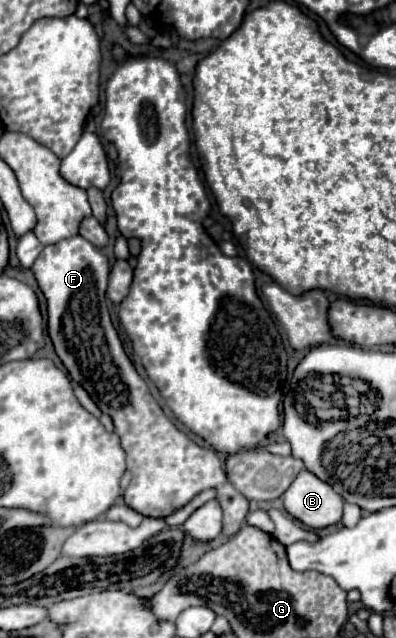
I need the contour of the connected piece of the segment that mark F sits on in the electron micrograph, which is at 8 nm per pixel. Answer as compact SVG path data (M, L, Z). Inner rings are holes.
M76 235L46 245L38 261L34 261L32 271L48 299L48 333L58 357L70 371L72 381L90 393L102 413L112 417L116 433L122 439L128 471L132 473L132 481L124 491L126 505L144 517L168 517L200 491L216 489L216 501L222 505L224 513L222 535L230 537L238 533L250 511L250 501L230 485L218 453L196 445L164 415L144 379L124 353L106 307L110 275L108 257L90 241Z

